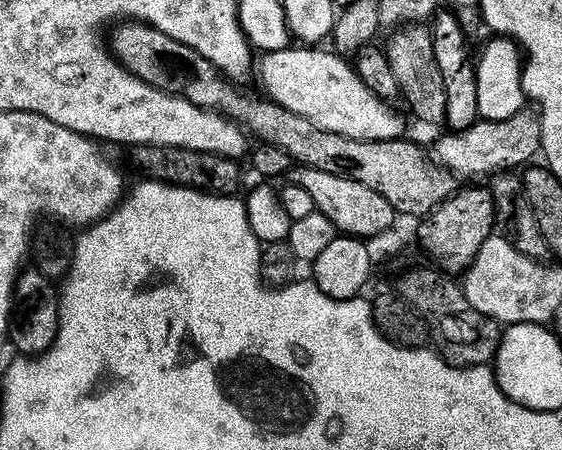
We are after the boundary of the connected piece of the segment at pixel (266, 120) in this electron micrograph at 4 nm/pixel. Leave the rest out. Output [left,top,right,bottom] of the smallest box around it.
[108,20,455,216]

